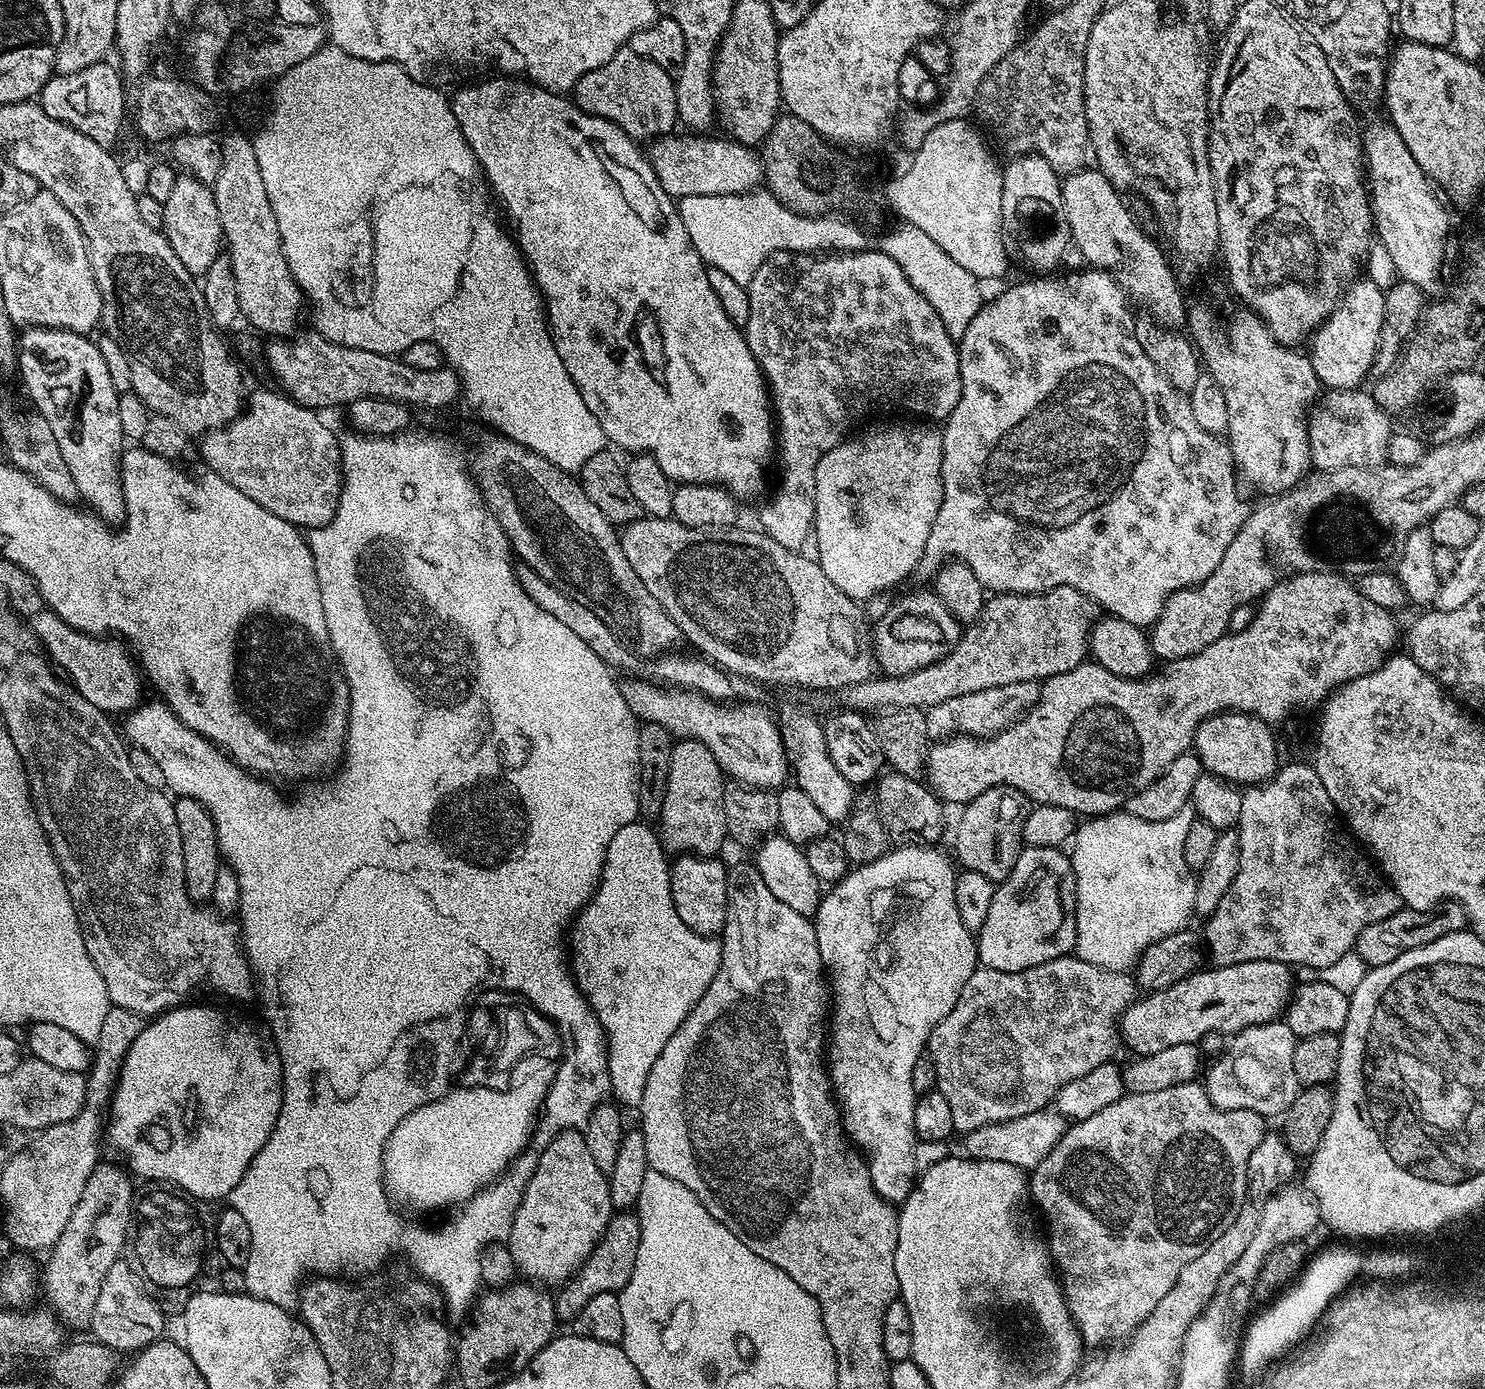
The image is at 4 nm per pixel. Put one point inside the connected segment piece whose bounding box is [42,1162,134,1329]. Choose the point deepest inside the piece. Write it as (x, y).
(78, 1263)

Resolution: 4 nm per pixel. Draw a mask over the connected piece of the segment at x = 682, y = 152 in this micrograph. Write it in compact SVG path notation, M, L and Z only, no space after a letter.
M660 134L646 148L648 162L651 164L662 190L673 198L685 196L717 196L723 192L749 192L755 189L762 180L762 161L747 144L738 144L731 139L715 140L712 134L688 134L692 136L676 136L677 134Z

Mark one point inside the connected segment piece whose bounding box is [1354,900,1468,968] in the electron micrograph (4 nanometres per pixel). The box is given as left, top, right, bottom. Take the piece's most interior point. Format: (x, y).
(1409, 928)

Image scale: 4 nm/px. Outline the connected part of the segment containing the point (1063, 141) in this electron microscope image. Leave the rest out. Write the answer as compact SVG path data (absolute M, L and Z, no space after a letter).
M1057 7L985 74L977 88L974 116L980 119L979 127L988 136L992 135L1002 147L1009 148L1012 154L1041 156L1057 173L1071 174L1083 165L1080 163L1084 160L1084 152L1086 156L1088 139L1083 112L1084 56L1060 56L1060 24L1068 24L1068 12Z

